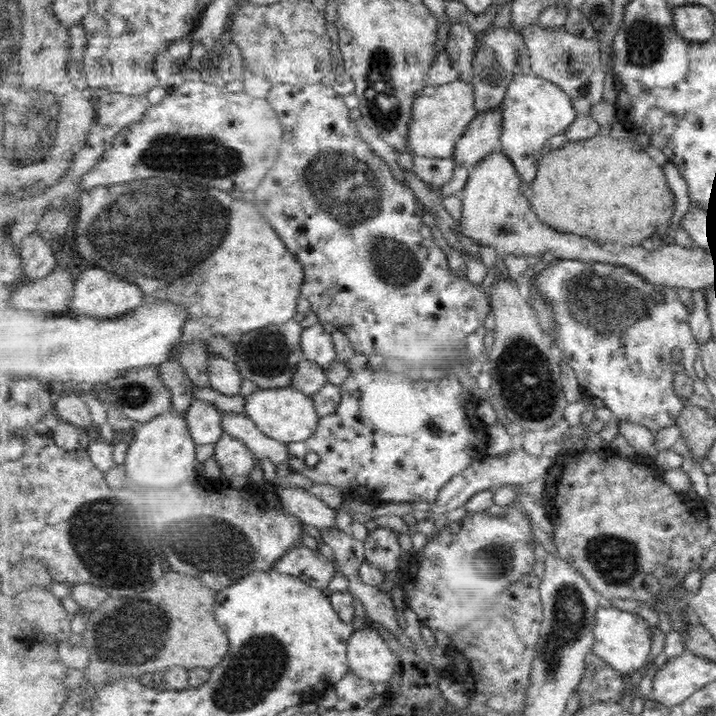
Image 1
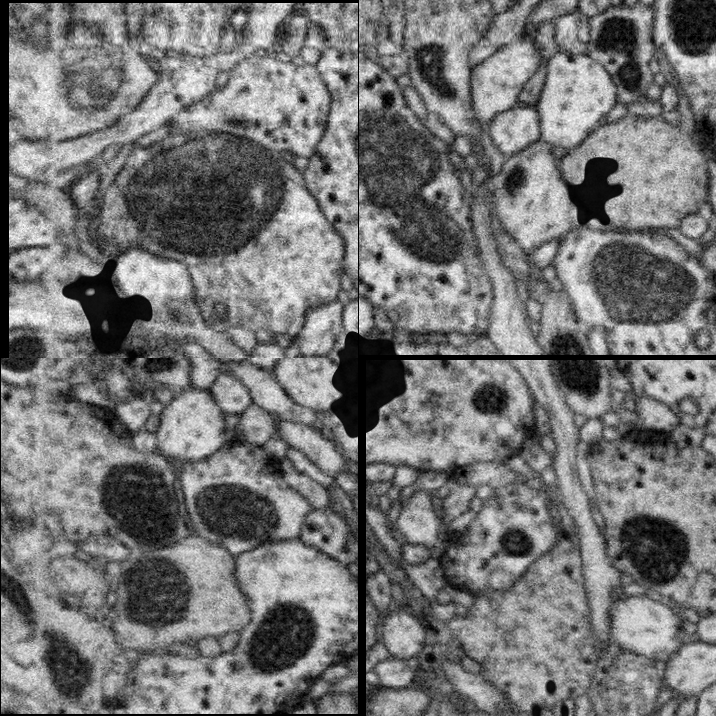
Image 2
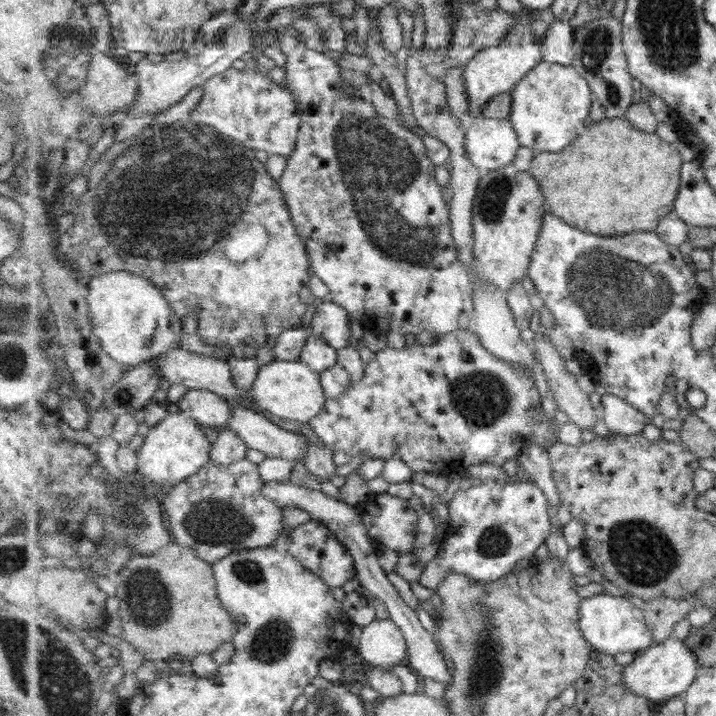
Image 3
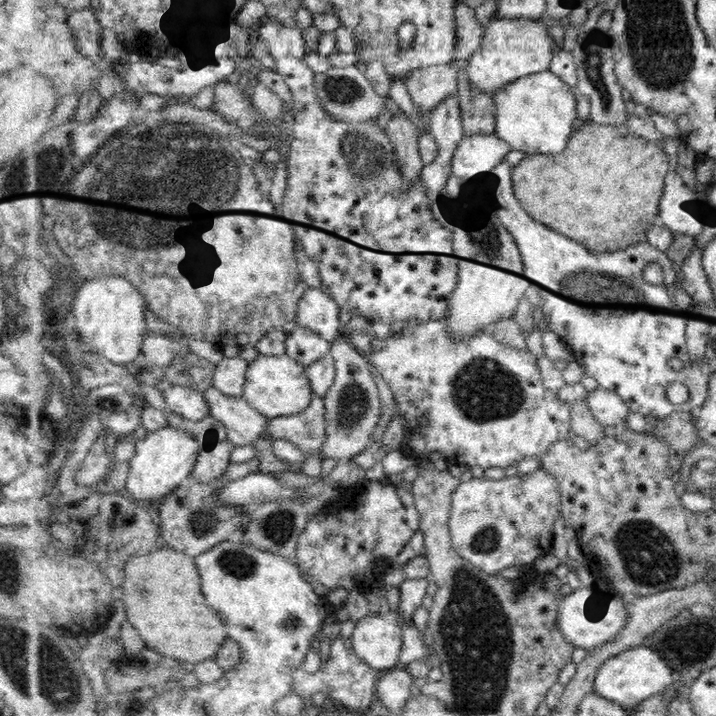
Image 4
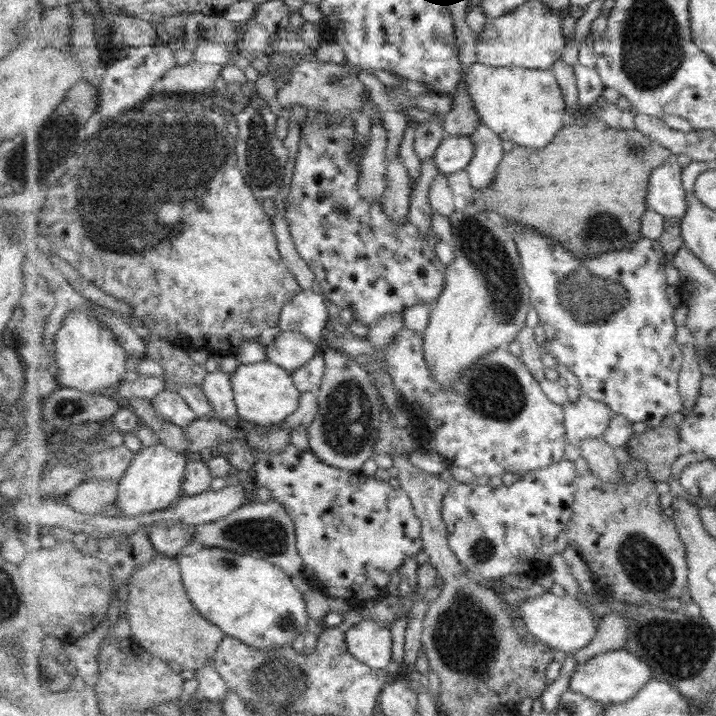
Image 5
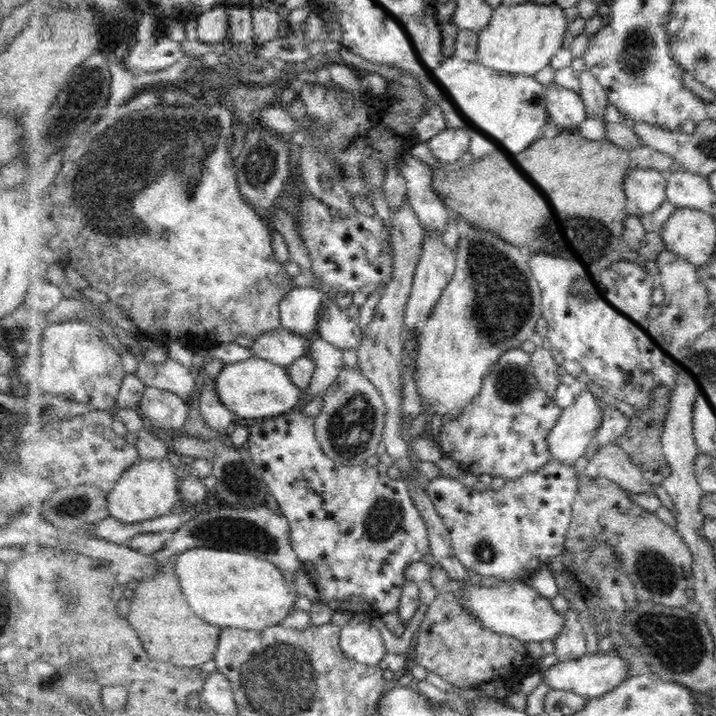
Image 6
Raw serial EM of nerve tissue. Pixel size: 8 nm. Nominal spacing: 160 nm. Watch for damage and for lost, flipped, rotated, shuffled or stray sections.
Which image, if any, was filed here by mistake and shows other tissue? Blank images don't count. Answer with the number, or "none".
none

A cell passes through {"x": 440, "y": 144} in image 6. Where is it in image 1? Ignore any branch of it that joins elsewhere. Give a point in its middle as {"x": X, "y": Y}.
{"x": 483, "y": 136}

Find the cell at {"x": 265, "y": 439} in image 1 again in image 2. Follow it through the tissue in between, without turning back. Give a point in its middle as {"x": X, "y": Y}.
{"x": 268, "y": 392}

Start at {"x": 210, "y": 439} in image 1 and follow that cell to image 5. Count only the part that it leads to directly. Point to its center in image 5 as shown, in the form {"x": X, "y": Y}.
{"x": 170, "y": 405}

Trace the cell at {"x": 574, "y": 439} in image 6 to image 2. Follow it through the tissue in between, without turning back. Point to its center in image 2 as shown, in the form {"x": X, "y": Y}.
{"x": 653, "y": 415}

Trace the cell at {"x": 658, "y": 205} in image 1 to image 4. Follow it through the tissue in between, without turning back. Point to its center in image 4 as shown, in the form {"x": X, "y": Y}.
{"x": 606, "y": 190}

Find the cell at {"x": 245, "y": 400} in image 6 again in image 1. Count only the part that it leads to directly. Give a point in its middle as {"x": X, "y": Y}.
{"x": 287, "y": 415}

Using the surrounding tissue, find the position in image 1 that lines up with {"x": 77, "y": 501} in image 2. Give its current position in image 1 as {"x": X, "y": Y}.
{"x": 41, "y": 543}

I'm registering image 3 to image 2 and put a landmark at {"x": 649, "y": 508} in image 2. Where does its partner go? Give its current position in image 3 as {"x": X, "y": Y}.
{"x": 634, "y": 508}

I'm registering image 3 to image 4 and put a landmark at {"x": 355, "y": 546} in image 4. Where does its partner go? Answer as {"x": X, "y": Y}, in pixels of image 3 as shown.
{"x": 354, "y": 550}

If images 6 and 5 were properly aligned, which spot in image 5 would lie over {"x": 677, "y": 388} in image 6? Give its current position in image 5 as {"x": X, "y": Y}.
{"x": 668, "y": 395}

